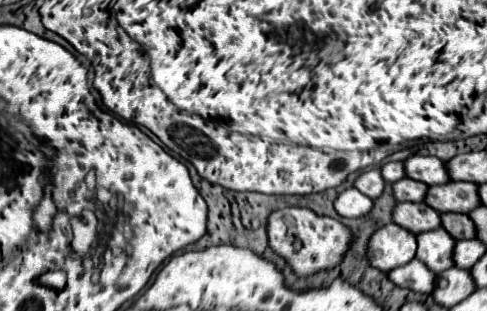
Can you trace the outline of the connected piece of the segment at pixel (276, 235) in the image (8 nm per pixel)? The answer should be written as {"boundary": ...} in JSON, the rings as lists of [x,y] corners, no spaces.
{"boundary":[[[292,206],[286,210],[276,210],[268,218],[268,246],[288,262],[296,278],[308,278],[336,268],[344,260],[344,254],[350,250],[354,238],[354,230],[342,224],[342,220],[316,214],[310,208]]]}

